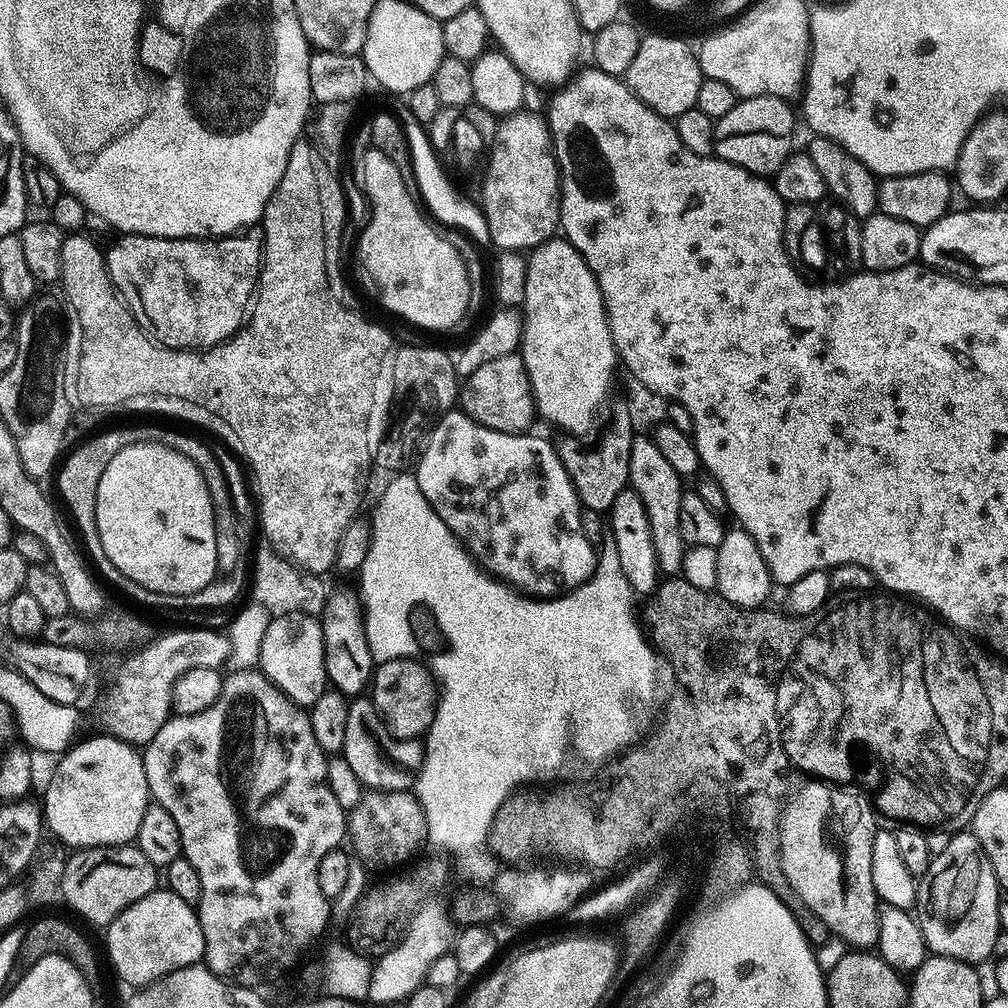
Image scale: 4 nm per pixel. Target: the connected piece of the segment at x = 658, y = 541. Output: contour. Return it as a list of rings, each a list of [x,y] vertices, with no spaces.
[[[637,435],[630,446],[628,483],[638,494],[638,498],[642,498],[642,506],[646,506],[646,518],[649,519],[657,569],[664,574],[679,573],[686,545],[682,538],[682,530],[678,530],[678,506],[682,506],[685,489],[680,488],[682,477],[676,473],[674,466],[670,466],[670,462],[666,462],[656,443],[647,435]]]

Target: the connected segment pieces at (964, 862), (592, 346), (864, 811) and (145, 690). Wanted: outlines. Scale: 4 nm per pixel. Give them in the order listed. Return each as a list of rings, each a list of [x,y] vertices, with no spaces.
[[[964,830],[957,836],[949,835],[946,850],[932,857],[932,865],[924,876],[919,877],[916,889],[914,915],[920,923],[922,938],[929,953],[965,960],[973,966],[987,961],[993,955],[995,939],[1002,931],[998,922],[998,898],[1001,891],[1000,885],[996,883],[992,864],[988,861],[988,855],[982,850],[976,835],[971,830]]]
[[[560,238],[531,249],[526,270],[526,294],[522,305],[524,334],[522,355],[528,376],[532,380],[532,396],[541,417],[545,416],[560,428],[569,428],[576,434],[588,424],[596,412],[596,404],[604,400],[604,388],[612,384],[612,331],[606,323],[604,296],[596,287],[596,279],[588,270],[586,261],[572,251],[572,245]]]
[[[815,782],[792,800],[784,814],[784,867],[789,880],[795,884],[792,890],[796,898],[801,899],[825,923],[831,935],[841,936],[853,949],[872,950],[878,938],[881,910],[874,890],[874,878],[870,874],[870,858],[878,825],[873,805],[867,799],[859,800],[855,794],[855,791],[831,783]]]
[[[184,628],[161,638],[141,652],[133,651],[128,661],[120,668],[116,681],[107,690],[102,711],[98,714],[101,728],[116,740],[133,746],[149,744],[162,730],[172,712],[172,686],[177,676],[195,668],[219,669],[227,661],[228,637],[208,628]]]

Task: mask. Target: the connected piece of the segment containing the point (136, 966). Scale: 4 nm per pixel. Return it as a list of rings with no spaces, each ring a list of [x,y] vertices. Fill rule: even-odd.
[[[157,890],[138,898],[112,924],[107,925],[108,960],[128,984],[147,986],[174,970],[182,970],[204,959],[204,935],[197,909],[182,902],[178,894]]]

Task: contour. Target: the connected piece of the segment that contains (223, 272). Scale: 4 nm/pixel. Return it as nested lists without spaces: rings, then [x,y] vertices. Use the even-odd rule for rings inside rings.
[[[252,226],[247,230],[241,231],[239,234],[230,236],[222,236],[219,238],[189,238],[187,240],[175,240],[174,238],[166,238],[165,236],[133,236],[131,234],[121,235],[120,240],[116,240],[112,244],[112,249],[107,249],[106,259],[108,261],[108,273],[112,279],[112,285],[115,286],[117,292],[125,298],[137,296],[140,299],[140,308],[144,311],[143,319],[152,323],[150,332],[159,343],[166,348],[183,348],[185,350],[203,350],[213,348],[215,344],[223,344],[224,341],[235,336],[246,323],[246,317],[250,312],[250,305],[254,300],[254,293],[258,287],[260,279],[260,265],[264,258],[264,234],[259,227]]]

